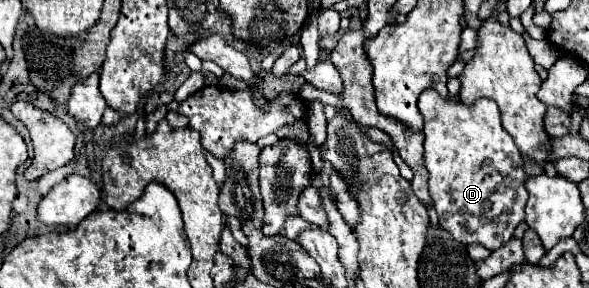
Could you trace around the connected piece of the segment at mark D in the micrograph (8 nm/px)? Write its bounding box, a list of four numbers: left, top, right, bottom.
[419,89,525,251]

